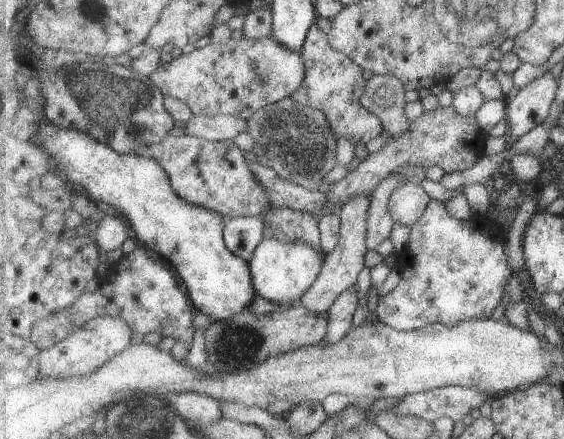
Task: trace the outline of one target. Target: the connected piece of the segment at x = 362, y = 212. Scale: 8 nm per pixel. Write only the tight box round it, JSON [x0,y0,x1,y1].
[301,195,371,315]

